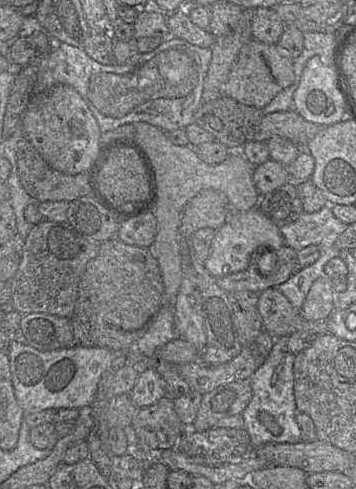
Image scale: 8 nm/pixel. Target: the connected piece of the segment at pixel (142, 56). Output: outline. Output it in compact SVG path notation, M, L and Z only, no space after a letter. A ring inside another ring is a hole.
M169 37L149 53L134 52L123 64L104 65L92 59L83 48L67 43L55 43L55 48L47 56L37 61L37 76L34 94L48 91L56 85L68 85L85 100L96 118L101 133L132 123L146 122L164 131L185 128L195 123L194 113L202 101L204 80L212 58L211 48L201 48L187 41Z

